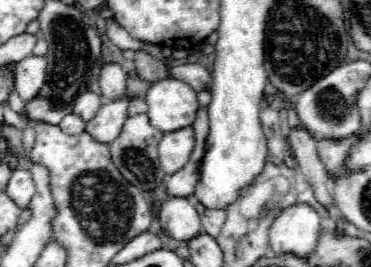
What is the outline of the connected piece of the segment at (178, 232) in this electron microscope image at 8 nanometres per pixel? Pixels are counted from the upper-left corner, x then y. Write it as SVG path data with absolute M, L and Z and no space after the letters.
M170 197L160 209L160 225L166 235L178 241L190 241L202 233L198 211L190 199Z

